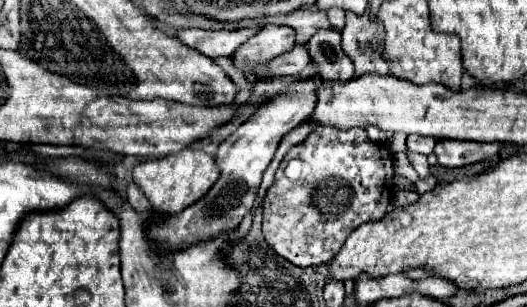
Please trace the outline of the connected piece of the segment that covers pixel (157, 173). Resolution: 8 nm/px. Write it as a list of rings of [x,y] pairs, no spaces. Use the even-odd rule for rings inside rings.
[[[186,149],[186,153],[176,153],[162,159],[148,159],[134,167],[134,183],[146,195],[152,209],[162,215],[174,215],[192,205],[198,197],[206,195],[210,185],[218,179],[218,169],[214,157],[200,149]]]

